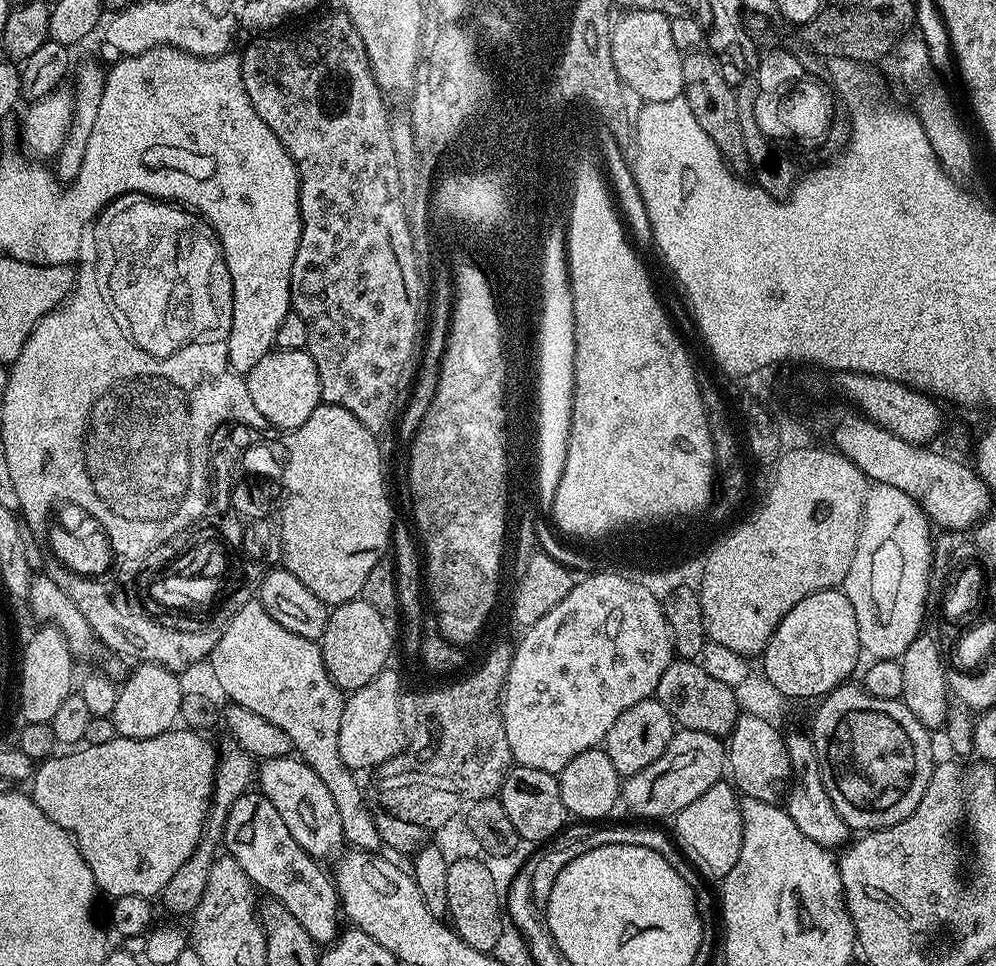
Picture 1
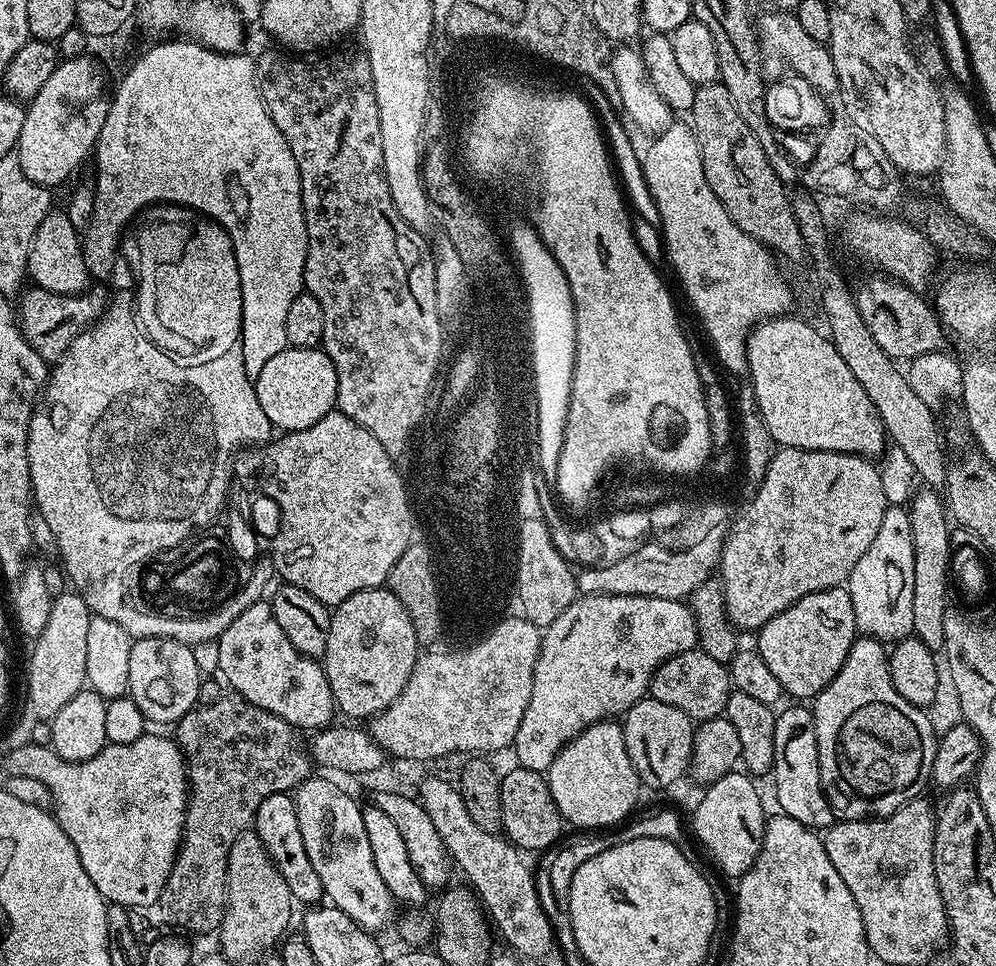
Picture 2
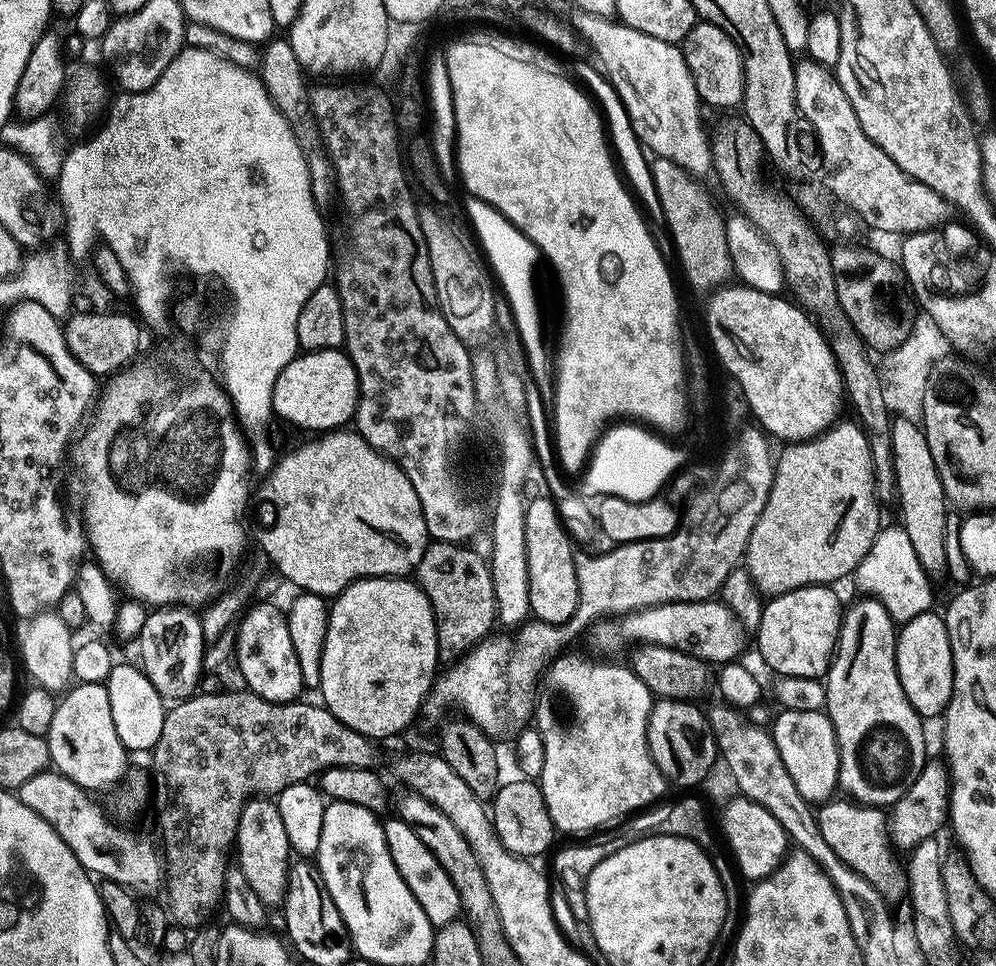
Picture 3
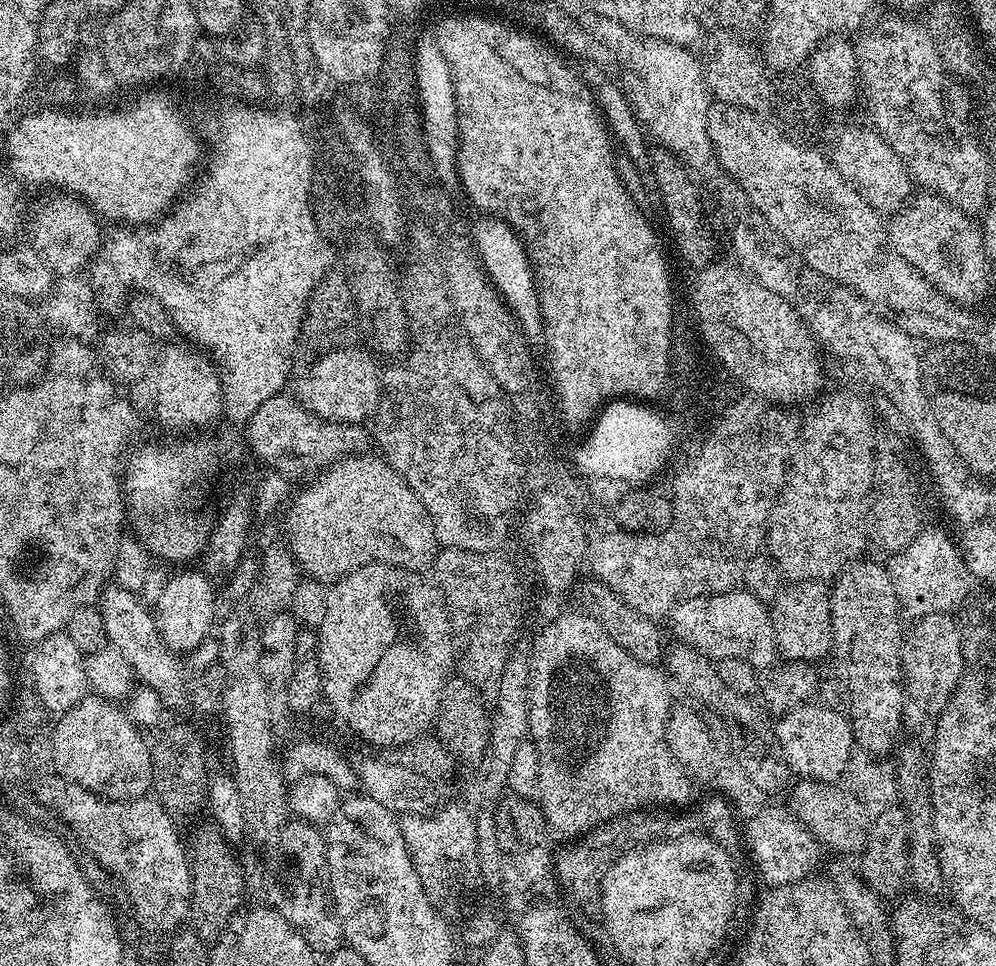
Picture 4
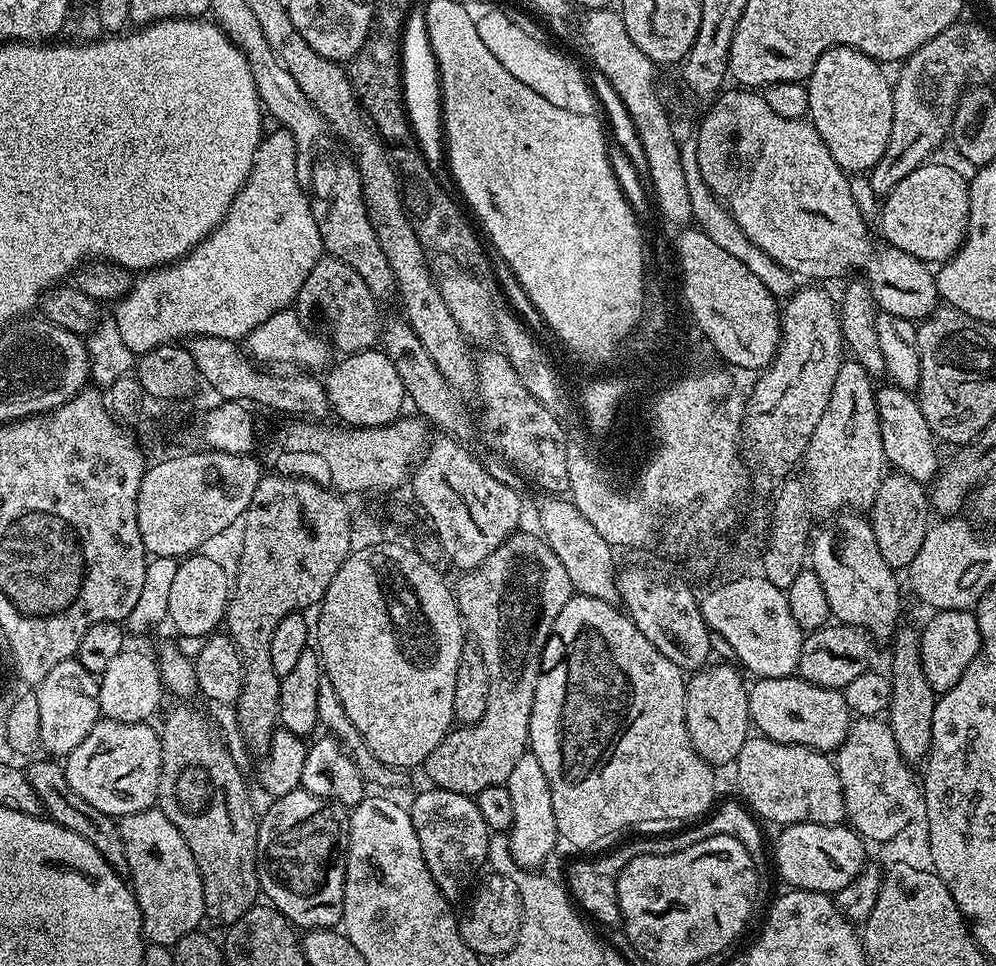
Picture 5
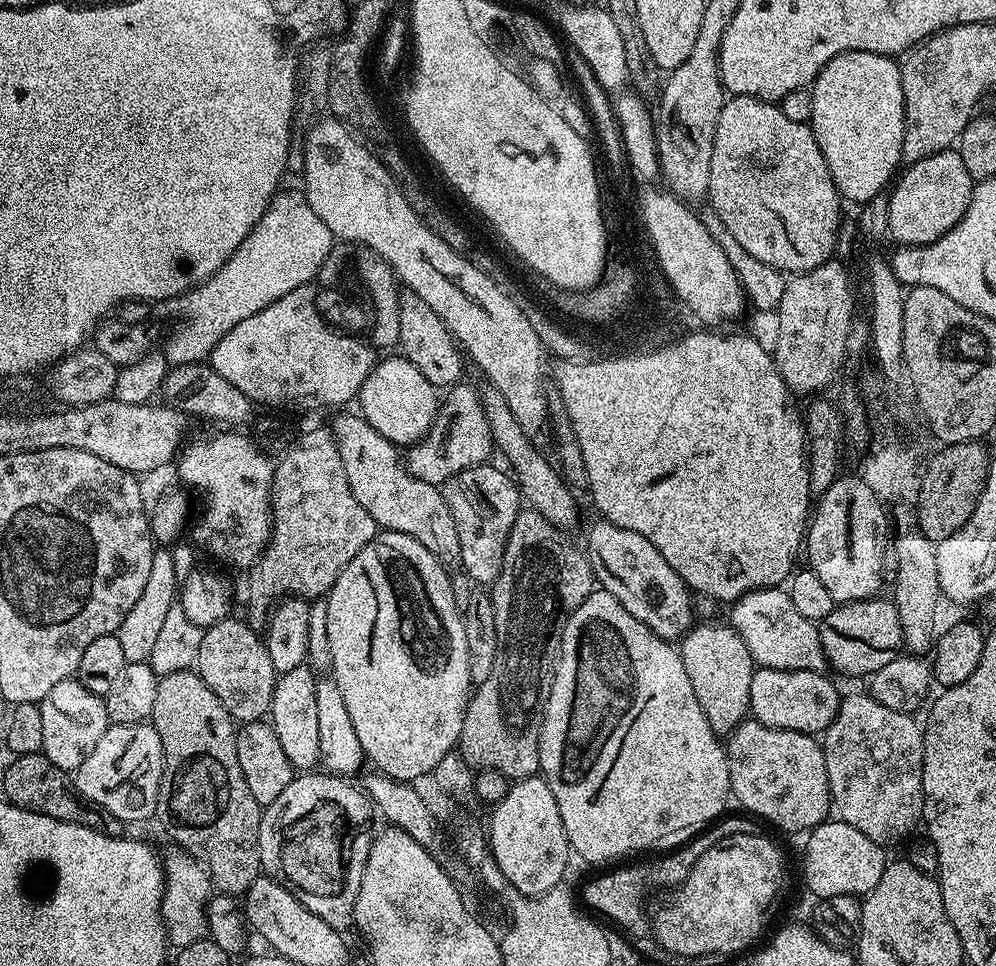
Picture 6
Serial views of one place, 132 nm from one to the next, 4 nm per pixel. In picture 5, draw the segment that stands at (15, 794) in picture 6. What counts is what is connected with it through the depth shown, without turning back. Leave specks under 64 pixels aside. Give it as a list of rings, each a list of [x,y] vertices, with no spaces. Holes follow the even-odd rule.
[[[43,759],[27,766],[26,773],[30,786],[34,788],[34,793],[40,799],[41,809],[46,813],[47,819],[66,826],[66,830],[74,830],[74,834],[82,834],[82,838],[86,838],[90,846],[94,846],[107,858],[108,865],[113,870],[121,874],[127,873],[126,846],[120,833],[119,823],[113,817],[102,814],[102,810],[90,806],[90,802],[82,798],[82,794],[74,794],[74,786],[70,786],[63,767],[55,759]]]

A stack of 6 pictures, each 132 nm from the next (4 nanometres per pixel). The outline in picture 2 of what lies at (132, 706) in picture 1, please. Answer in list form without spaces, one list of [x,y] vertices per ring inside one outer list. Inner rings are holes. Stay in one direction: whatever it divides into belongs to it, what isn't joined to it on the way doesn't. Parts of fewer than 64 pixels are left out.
[[[146,638],[132,642],[128,669],[128,694],[133,699],[147,721],[175,724],[197,705],[198,686],[202,679],[202,670],[195,660],[193,647],[174,642],[166,638]]]

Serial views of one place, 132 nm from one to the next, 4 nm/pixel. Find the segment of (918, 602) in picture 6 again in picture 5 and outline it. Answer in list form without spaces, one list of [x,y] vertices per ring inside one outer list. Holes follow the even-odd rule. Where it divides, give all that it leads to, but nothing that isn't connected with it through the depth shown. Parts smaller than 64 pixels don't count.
[[[897,627],[891,637],[892,643],[892,685],[891,704],[886,711],[886,723],[891,728],[897,746],[908,762],[923,761],[932,749],[932,719],[938,693],[926,682],[926,670],[922,670],[919,631],[912,628]]]

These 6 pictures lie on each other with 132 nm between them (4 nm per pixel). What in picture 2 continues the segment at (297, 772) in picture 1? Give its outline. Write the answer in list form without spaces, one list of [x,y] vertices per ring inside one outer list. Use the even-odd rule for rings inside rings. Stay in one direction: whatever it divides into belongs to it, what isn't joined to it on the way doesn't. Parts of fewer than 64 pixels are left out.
[[[315,776],[305,780],[294,792],[298,826],[302,830],[302,842],[306,842],[306,854],[310,857],[318,878],[322,878],[325,897],[335,907],[344,911],[355,924],[362,926],[367,932],[380,934],[392,920],[394,901],[386,882],[382,882],[378,869],[374,867],[374,858],[370,854],[370,846],[364,833],[364,814],[361,805],[356,805],[355,798],[350,793],[343,792],[334,781]]]

